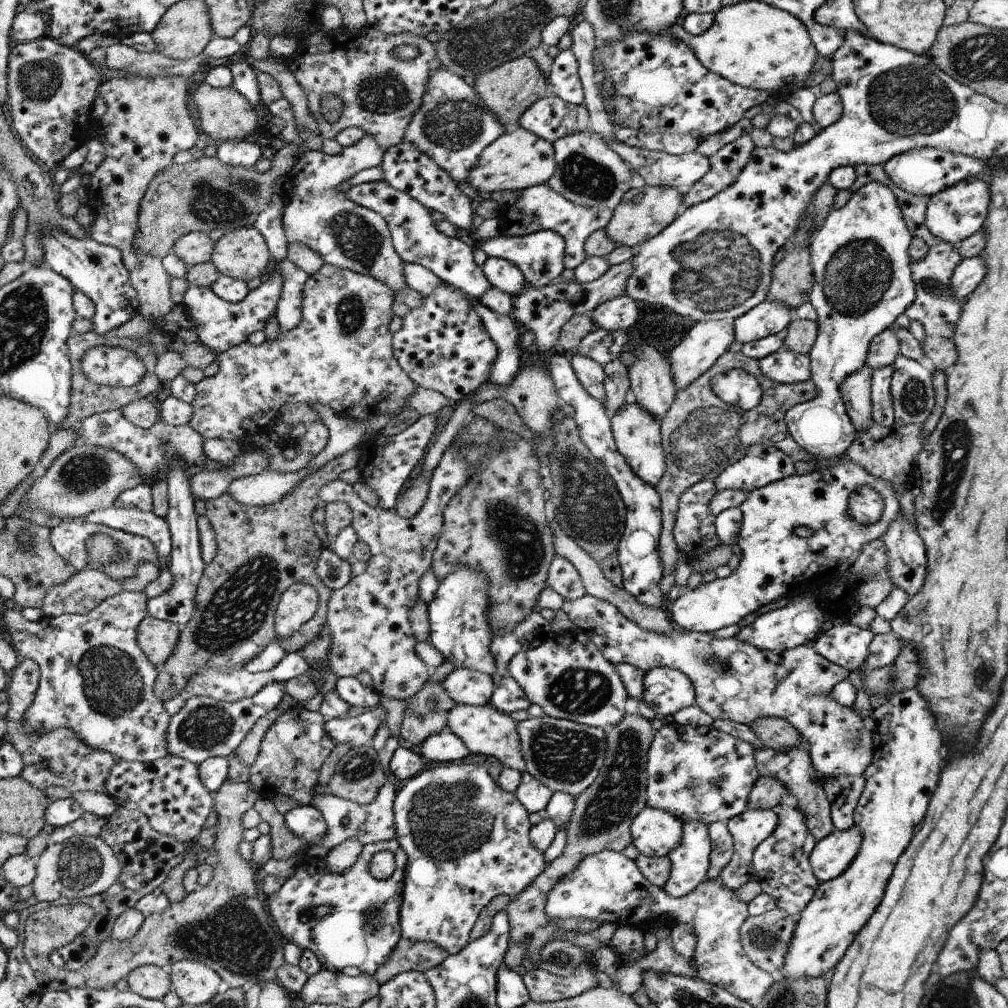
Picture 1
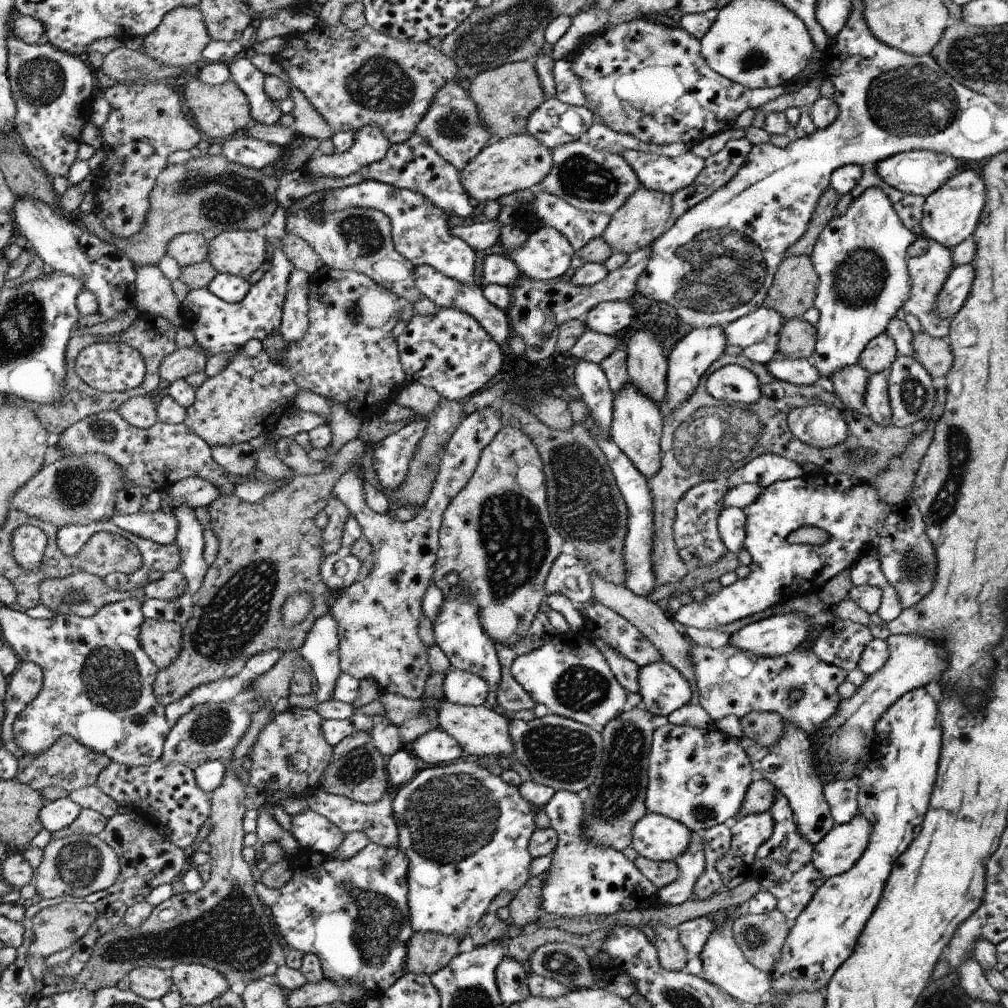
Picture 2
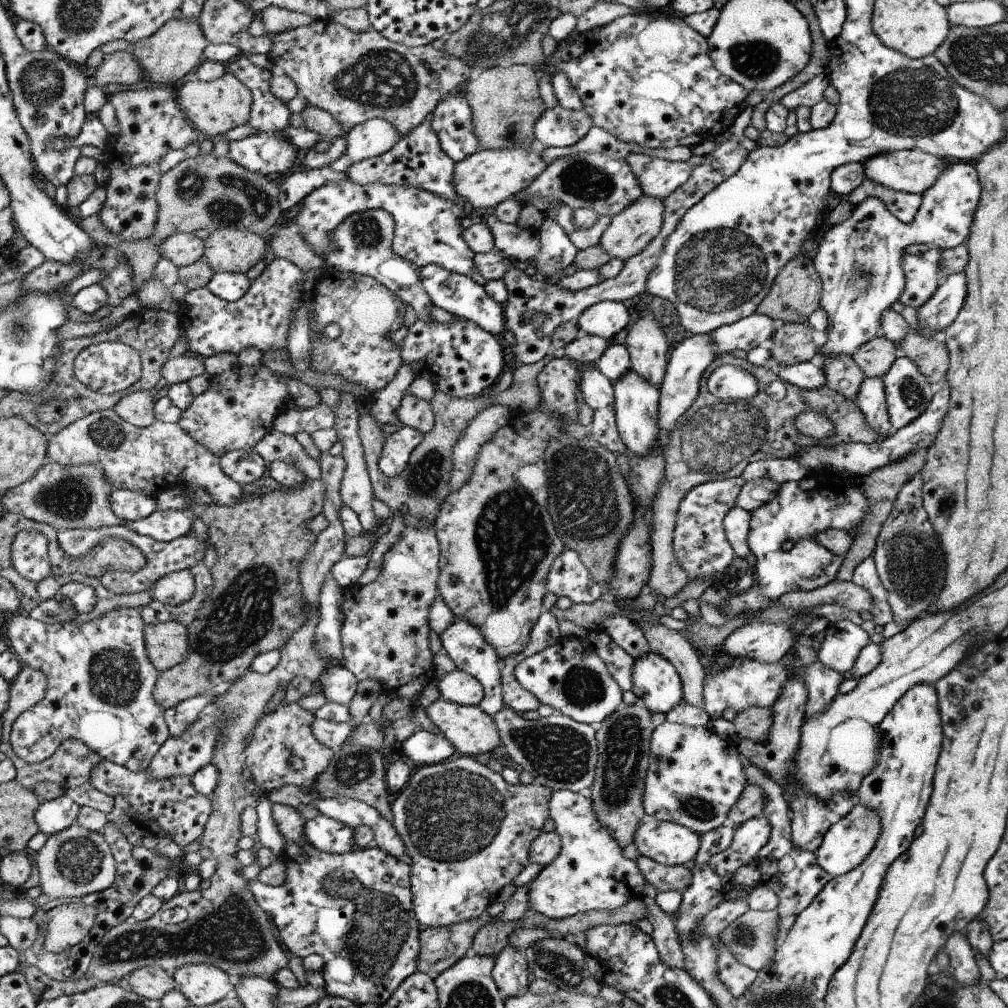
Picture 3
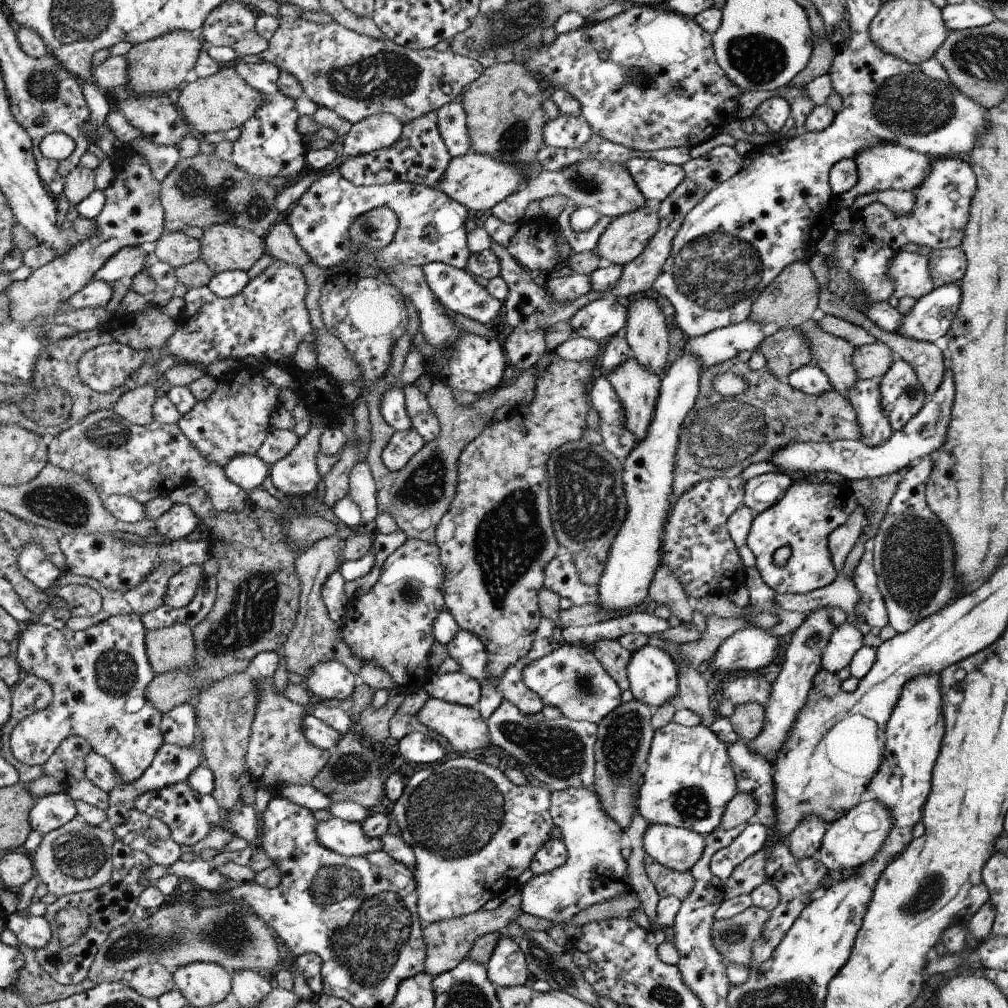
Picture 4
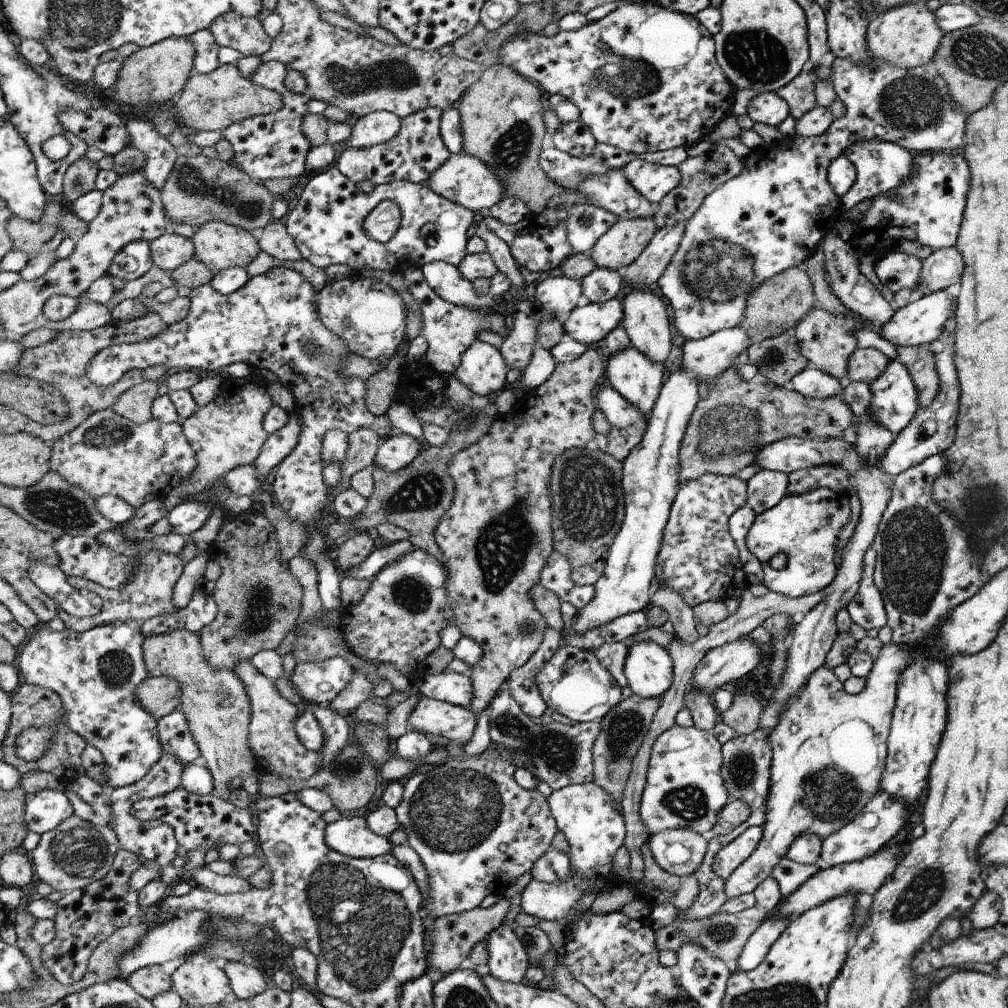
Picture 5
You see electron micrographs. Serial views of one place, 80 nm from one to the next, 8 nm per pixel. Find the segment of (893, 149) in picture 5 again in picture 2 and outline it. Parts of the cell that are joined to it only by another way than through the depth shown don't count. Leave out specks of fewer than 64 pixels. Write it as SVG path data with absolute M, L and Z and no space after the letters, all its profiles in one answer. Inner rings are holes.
M926 149L902 151L875 164L876 172L887 185L905 193L925 197L939 189L954 173L966 168L967 164L962 165L960 159Z

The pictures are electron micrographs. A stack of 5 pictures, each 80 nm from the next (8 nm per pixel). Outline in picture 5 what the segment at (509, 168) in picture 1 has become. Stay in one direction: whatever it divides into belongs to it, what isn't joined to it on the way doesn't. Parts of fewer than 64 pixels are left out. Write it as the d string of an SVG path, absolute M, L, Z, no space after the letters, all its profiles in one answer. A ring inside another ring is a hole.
M463 150L457 155L451 154L450 158L428 177L426 186L437 195L474 212L494 206L504 196L503 184L499 181L499 177L487 164Z

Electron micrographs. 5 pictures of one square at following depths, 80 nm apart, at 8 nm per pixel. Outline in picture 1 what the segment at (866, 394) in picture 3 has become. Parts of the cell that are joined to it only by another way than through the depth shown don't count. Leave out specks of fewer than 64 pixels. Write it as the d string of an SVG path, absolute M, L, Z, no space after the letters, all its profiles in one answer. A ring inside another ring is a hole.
M893 367L875 370L871 378L871 417L874 423L885 427L892 427L895 424L893 404L891 401L891 378Z

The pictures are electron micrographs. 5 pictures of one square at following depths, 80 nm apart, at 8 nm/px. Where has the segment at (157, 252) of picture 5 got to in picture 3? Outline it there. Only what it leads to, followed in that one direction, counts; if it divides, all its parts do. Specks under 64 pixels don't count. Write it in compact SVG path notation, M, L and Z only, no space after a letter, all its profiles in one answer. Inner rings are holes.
M178 233L170 235L159 244L159 253L173 262L178 268L187 267L197 260L204 259L206 241L199 239L194 233Z

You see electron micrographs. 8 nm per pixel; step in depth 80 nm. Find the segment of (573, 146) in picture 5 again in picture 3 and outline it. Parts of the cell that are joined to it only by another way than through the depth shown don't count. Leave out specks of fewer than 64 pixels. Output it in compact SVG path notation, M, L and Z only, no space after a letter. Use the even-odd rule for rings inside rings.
M558 104L545 109L536 121L534 134L546 147L569 147L584 138L593 125L586 111L571 111Z

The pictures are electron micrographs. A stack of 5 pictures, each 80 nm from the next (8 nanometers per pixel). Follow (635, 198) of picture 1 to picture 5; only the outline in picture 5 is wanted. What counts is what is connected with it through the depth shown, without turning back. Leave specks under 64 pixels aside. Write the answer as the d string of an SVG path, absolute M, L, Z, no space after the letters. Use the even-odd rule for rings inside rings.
M619 219L591 248L590 258L600 269L624 270L650 244L656 232L652 219Z

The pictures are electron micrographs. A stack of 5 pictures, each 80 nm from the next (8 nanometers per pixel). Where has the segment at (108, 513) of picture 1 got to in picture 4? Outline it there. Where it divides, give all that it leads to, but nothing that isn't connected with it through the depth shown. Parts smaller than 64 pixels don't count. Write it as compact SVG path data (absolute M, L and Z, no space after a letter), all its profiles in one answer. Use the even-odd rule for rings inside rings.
M176 503L170 511L166 511L158 520L157 533L175 541L176 539L186 539L186 536L201 524L198 516L188 507L188 505Z

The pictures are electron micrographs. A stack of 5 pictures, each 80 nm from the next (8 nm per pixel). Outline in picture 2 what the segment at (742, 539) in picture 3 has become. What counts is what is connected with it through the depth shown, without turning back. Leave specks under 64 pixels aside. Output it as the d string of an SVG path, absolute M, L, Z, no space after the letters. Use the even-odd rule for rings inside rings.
M724 507L721 510L717 523L720 538L728 551L738 554L745 548L747 518L741 508Z

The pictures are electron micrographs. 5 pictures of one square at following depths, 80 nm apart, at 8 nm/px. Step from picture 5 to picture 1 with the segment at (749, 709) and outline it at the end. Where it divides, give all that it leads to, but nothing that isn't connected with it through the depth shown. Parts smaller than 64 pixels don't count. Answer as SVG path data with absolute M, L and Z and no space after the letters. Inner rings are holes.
M760 717L753 720L749 727L765 748L773 748L777 753L802 744L801 734L783 718Z

